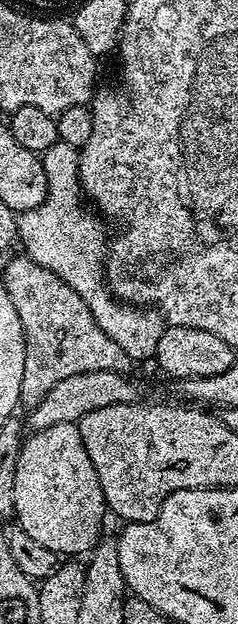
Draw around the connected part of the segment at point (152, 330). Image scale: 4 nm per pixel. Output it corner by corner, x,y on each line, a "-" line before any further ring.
59,140
41,153
41,159
47,197
41,206
18,213
17,240
20,245
23,243
22,251
33,262
45,266
45,270
51,270
57,278
73,286
89,306
97,326
101,326
132,361
150,361
157,350
157,342
161,342
165,321
158,311
117,302
105,287
105,236
103,240
103,228
98,224
96,213
83,209
85,197
79,187
77,149

